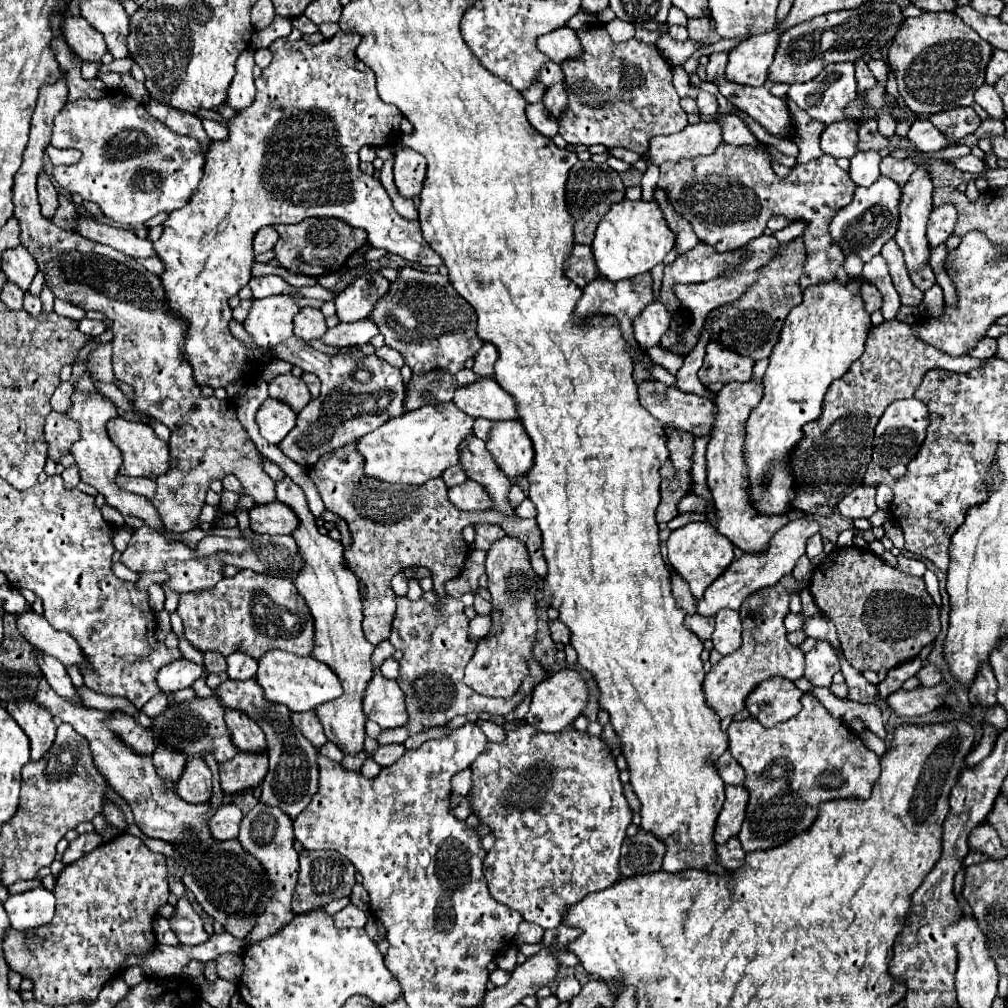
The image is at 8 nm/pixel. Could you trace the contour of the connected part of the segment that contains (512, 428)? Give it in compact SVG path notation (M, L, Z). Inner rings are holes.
M491 421L487 449L511 481L527 475L533 465L533 445L521 421Z

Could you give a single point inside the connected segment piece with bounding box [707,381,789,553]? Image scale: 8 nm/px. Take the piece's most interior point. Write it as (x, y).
(727, 479)

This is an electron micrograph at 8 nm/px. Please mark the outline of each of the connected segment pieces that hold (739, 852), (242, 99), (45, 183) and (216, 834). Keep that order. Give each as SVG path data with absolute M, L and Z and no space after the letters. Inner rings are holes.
M731 837L725 845L719 845L717 853L721 857L721 867L725 867L727 871L737 871L745 865L745 851L739 845L737 837Z
M245 49L237 59L237 75L233 77L227 93L227 105L233 109L245 109L254 101L256 87L253 85L253 49Z
M45 171L37 179L37 193L39 193L39 205L41 205L43 217L51 219L55 215L55 209L57 209L57 191L55 191L55 187Z
M221 805L217 813L209 819L209 831L215 841L227 841L235 839L239 833L239 821L243 819L243 813L237 805Z

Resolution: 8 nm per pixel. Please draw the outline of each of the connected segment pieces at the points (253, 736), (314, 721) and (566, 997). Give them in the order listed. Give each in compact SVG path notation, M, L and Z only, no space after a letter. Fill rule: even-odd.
M225 709L225 725L231 733L231 741L241 749L241 751L265 751L265 735L261 727L243 711L239 709Z
M305 711L305 713L293 713L291 715L291 723L295 729L299 729L311 743L315 749L321 749L323 743L327 741L327 737L323 735L323 727L319 723L319 719L315 717L313 711Z
M563 977L559 981L559 987L557 987L555 997L559 1001L571 1001L579 993L579 989L581 989L581 985L579 985L579 981L575 977Z

